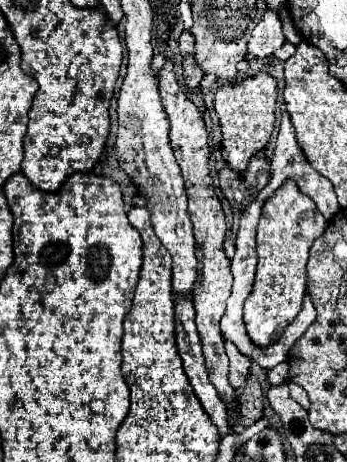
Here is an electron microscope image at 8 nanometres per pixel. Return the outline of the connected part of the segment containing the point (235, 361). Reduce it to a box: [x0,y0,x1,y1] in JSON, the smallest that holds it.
[225,341,251,389]

